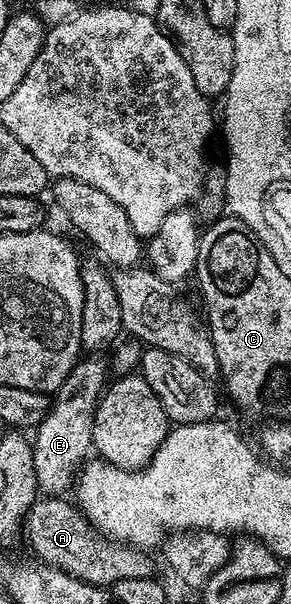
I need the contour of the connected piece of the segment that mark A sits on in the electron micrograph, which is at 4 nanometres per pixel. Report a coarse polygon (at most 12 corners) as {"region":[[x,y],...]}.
{"region":[[36,499],[25,536],[42,563],[112,587],[154,575],[70,499]]}

